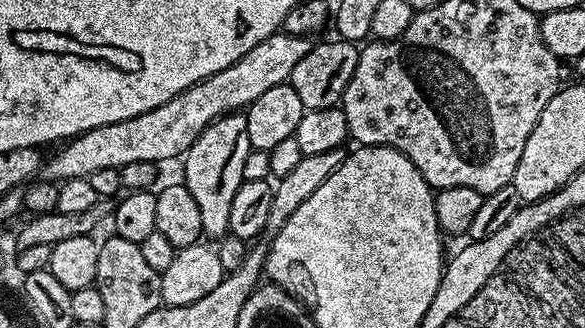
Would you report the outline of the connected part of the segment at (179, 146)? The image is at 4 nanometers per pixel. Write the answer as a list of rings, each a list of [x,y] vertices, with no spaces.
[[[276,33],[265,37],[265,41],[253,45],[253,49],[249,49],[249,53],[245,53],[245,57],[233,61],[233,65],[229,65],[225,69],[205,77],[201,82],[193,84],[189,89],[177,93],[169,101],[165,101],[165,105],[157,105],[157,109],[149,109],[149,113],[141,113],[137,117],[129,117],[125,121],[113,121],[109,125],[101,125],[92,131],[84,131],[82,135],[77,135],[74,139],[64,142],[58,148],[60,151],[52,159],[50,156],[44,162],[42,178],[47,181],[87,179],[93,173],[97,173],[97,169],[120,169],[134,162],[163,165],[166,159],[177,158],[176,160],[178,160],[190,149],[193,141],[197,141],[197,137],[201,137],[201,133],[205,133],[205,129],[209,129],[209,125],[213,125],[213,121],[217,121],[222,115],[234,115],[242,112],[250,107],[253,101],[257,101],[257,97],[261,97],[261,93],[273,89],[273,85],[288,82],[294,66],[309,53],[312,46],[312,40],[305,35]]]

